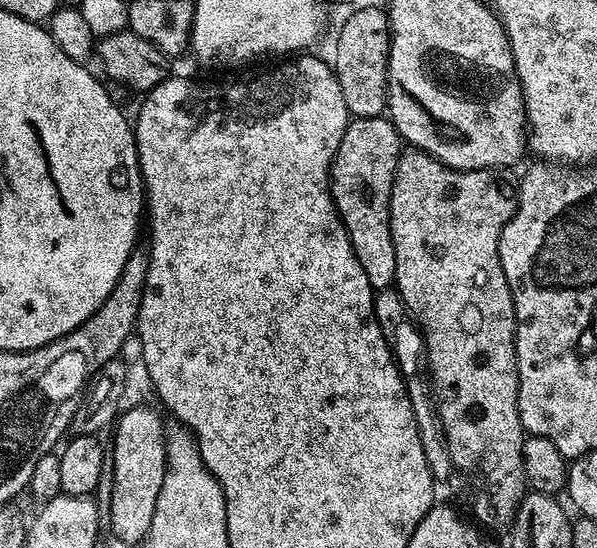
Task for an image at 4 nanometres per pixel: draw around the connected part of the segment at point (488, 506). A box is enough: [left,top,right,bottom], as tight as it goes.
[389,148,527,530]

